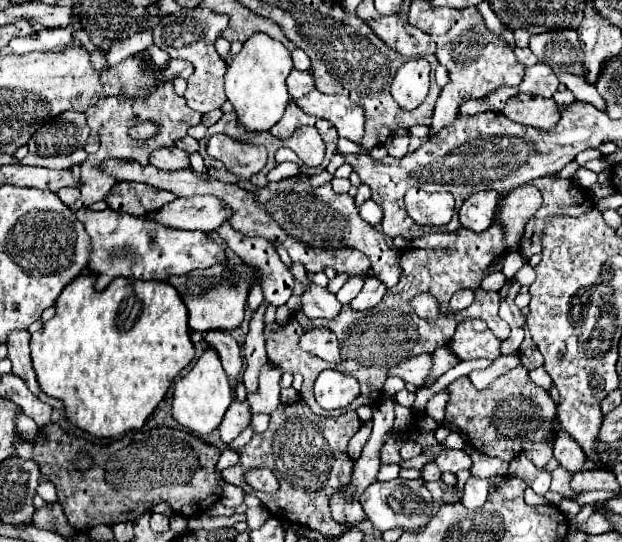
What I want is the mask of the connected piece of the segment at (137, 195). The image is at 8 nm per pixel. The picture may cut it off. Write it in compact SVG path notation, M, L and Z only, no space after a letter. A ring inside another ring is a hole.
M118 181L112 187L112 191L106 195L110 209L120 213L130 213L130 215L152 213L162 205L170 203L172 199L174 197L170 191L154 189L152 185L136 183L136 181Z

